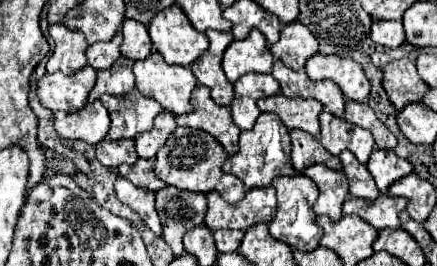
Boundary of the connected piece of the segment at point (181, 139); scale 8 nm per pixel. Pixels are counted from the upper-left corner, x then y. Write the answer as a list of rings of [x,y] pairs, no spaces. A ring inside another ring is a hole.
[[[178,127],[156,155],[156,175],[172,187],[196,191],[196,193],[218,191],[224,201],[236,203],[246,195],[246,187],[242,185],[242,181],[238,181],[238,177],[222,173],[222,163],[226,159],[228,153],[212,135],[190,127]]]

